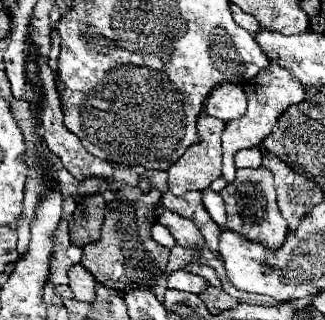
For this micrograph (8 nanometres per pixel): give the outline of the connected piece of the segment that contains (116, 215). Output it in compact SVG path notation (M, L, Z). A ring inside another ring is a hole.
M122 185L114 199L106 205L106 217L102 225L102 237L84 247L82 265L94 275L96 281L116 289L126 291L130 287L154 287L162 277L170 249L158 245L150 237L150 229L156 223L154 209L160 201L162 193L158 189L150 189L150 193L142 193L134 185Z

